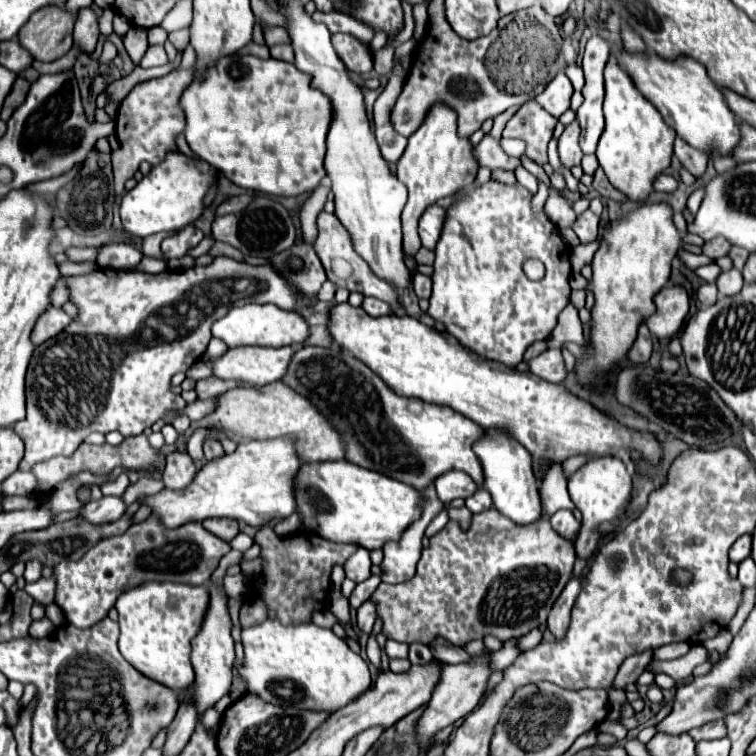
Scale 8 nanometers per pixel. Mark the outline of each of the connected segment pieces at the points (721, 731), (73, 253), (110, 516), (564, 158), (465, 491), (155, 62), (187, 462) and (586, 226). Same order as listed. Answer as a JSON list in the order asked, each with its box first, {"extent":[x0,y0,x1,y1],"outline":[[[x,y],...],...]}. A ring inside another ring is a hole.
[{"extent":[689,722,725,742],"outline":[[[709,722],[705,726],[699,726],[699,728],[693,728],[689,730],[689,736],[695,740],[695,742],[701,742],[701,740],[715,740],[715,738],[725,738],[725,722]]]},{"extent":[67,248,97,262],"outline":[[[69,248],[67,256],[73,262],[83,262],[83,260],[95,260],[97,248]]]},{"extent":[83,496,127,524],"outline":[[[103,496],[99,500],[91,500],[89,504],[85,504],[83,516],[93,524],[105,524],[121,518],[125,510],[127,504],[123,502],[123,496]]]},{"extent":[559,120,581,168],"outline":[[[577,120],[571,122],[569,126],[565,126],[561,138],[559,138],[559,158],[561,158],[561,164],[565,168],[573,168],[573,166],[579,166],[581,164],[581,148],[579,148],[579,124]]]},{"extent":[433,470,477,504],"outline":[[[449,470],[449,474],[441,474],[441,478],[435,478],[433,486],[435,486],[437,498],[443,504],[449,504],[455,498],[469,498],[477,490],[477,484],[473,482],[473,478],[469,478],[465,472],[459,472],[459,470]]]},{"extent":[141,45,169,68],"outline":[[[162,45],[148,47],[141,60],[141,68],[153,68],[153,66],[165,66],[165,64],[169,64],[169,58]]]},{"extent":[161,452,197,490],"outline":[[[173,452],[173,454],[167,454],[167,466],[161,480],[169,490],[185,490],[193,482],[195,474],[197,470],[191,456]]]},{"extent":[571,210,601,244],"outline":[[[585,210],[583,214],[577,216],[577,220],[575,220],[575,224],[571,228],[573,228],[573,232],[579,236],[579,240],[583,244],[593,242],[599,236],[599,220],[601,218],[597,214],[593,214],[591,210]]]}]

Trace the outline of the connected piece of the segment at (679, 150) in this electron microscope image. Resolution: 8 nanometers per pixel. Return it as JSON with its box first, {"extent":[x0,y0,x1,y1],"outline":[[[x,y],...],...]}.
{"extent":[675,138,709,174],"outline":[[[677,138],[677,140],[675,140],[675,156],[681,160],[681,164],[683,164],[691,174],[693,174],[693,168],[695,168],[695,170],[697,170],[697,168],[703,168],[703,172],[705,172],[707,160],[709,160],[709,158],[705,158],[703,152],[691,148],[683,138]]]}

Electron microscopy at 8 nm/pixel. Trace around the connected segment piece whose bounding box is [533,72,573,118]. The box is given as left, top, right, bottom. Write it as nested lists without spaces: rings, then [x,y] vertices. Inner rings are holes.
[[[559,72],[553,82],[549,82],[549,86],[545,86],[545,90],[541,94],[537,94],[537,98],[533,98],[539,106],[543,106],[551,116],[559,118],[565,110],[569,110],[569,100],[573,94],[573,86],[569,82],[569,78]]]

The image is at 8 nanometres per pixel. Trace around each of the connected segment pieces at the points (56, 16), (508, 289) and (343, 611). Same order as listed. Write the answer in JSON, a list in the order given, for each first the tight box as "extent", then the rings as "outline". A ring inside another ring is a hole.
[{"extent":[17,6,75,62],"outline":[[[45,6],[45,10],[37,10],[19,30],[17,40],[35,60],[53,62],[69,52],[73,24],[75,18],[63,6]]]},{"extent":[429,178,571,366],"outline":[[[495,178],[481,186],[473,186],[471,190],[461,190],[455,202],[447,208],[443,232],[435,248],[429,316],[437,322],[443,322],[447,332],[453,334],[463,346],[489,360],[503,362],[505,366],[517,366],[531,342],[547,340],[551,336],[553,328],[557,326],[557,316],[569,304],[571,296],[571,248],[563,242],[557,226],[547,218],[545,210],[533,212],[533,196],[535,194],[519,182],[509,186]],[[529,258],[545,264],[547,272],[543,280],[533,282],[523,272],[523,264]]]},{"extent":[329,590,349,624],"outline":[[[333,590],[331,592],[331,600],[329,600],[329,610],[337,616],[339,622],[349,624],[349,602],[343,596],[341,590]]]}]

